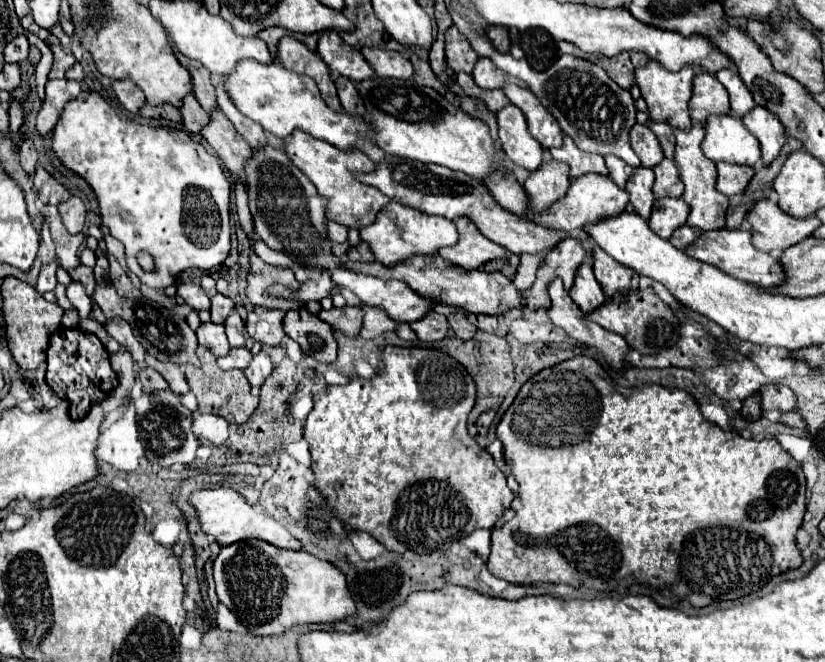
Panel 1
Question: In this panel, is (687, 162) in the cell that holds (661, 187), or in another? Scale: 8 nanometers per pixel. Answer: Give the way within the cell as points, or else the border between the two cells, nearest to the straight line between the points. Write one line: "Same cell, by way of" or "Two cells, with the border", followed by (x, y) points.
Two cells, with the border (673, 159), (674, 162), (676, 162), (677, 164), (678, 170), (680, 171), (680, 178), (683, 182), (682, 197)

